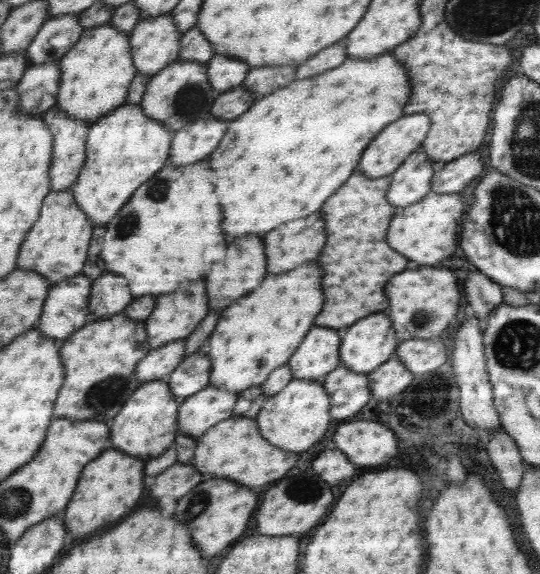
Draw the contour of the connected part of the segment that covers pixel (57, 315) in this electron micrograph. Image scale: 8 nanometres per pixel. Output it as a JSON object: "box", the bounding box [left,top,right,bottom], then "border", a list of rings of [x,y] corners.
{"box":[37,273,92,344],"border":[[[82,273],[68,283],[60,281],[60,287],[52,283],[37,331],[61,344],[81,329],[90,319],[91,289],[92,282]]]}

